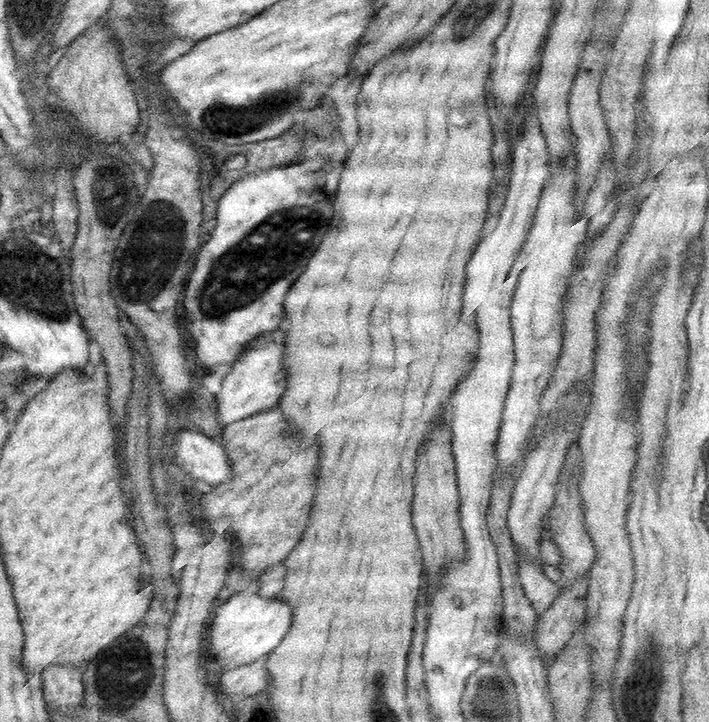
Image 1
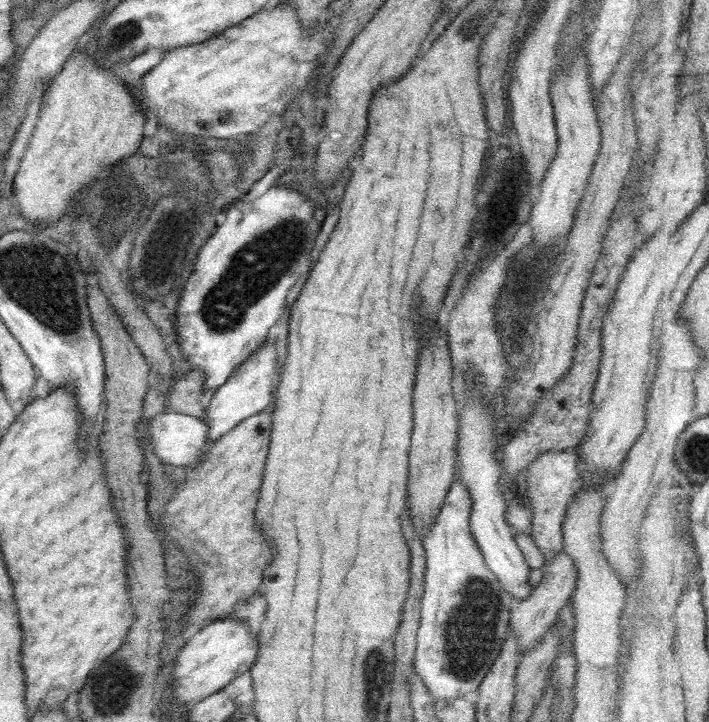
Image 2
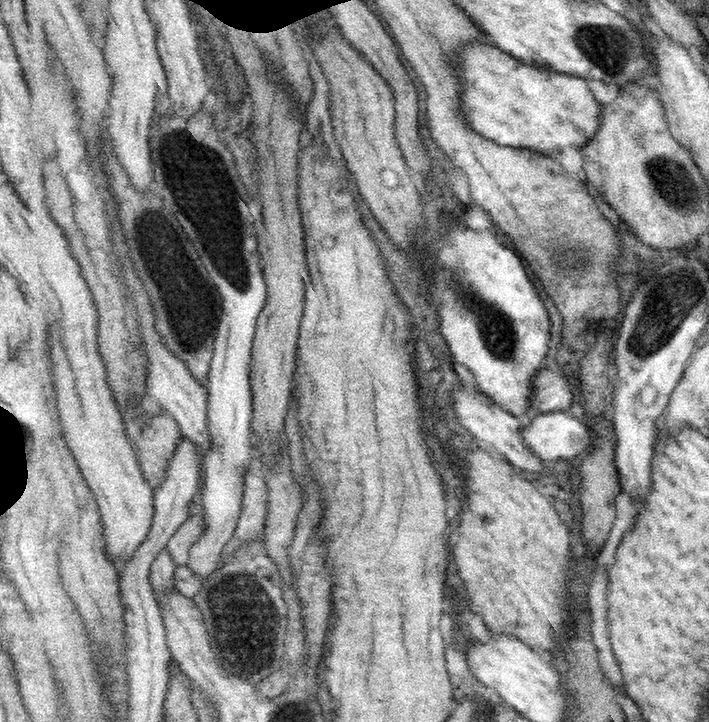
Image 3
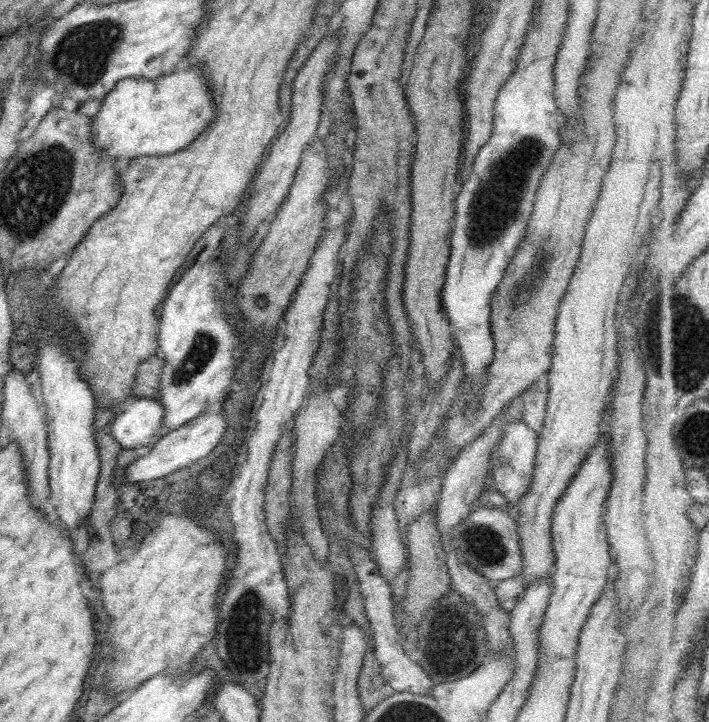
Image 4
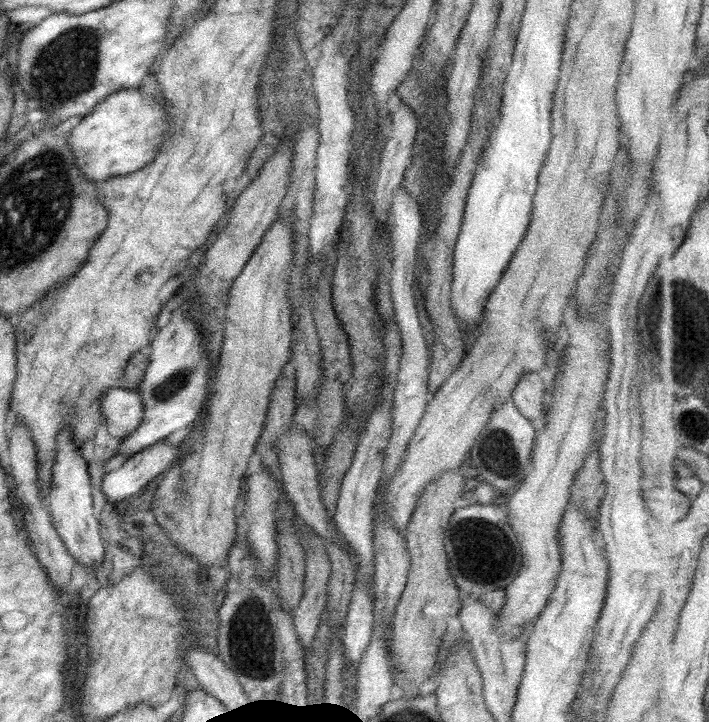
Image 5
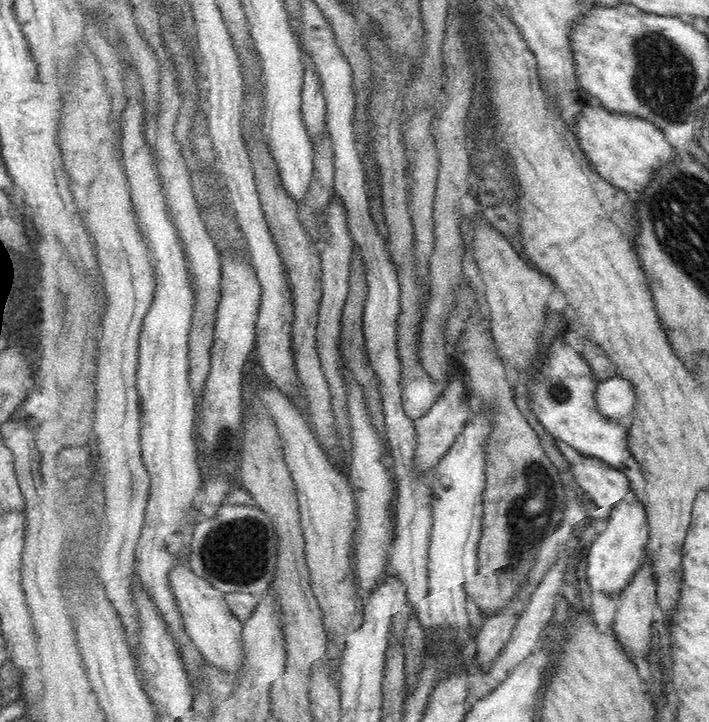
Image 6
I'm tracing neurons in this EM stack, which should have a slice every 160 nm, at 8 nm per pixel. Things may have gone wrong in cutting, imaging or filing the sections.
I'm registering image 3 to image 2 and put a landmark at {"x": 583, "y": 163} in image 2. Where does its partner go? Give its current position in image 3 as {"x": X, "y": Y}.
{"x": 120, "y": 157}

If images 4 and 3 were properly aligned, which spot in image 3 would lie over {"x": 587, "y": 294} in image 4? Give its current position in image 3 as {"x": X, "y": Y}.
{"x": 116, "y": 288}

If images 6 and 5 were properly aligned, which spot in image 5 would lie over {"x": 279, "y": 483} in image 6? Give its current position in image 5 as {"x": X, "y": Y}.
{"x": 436, "y": 486}

